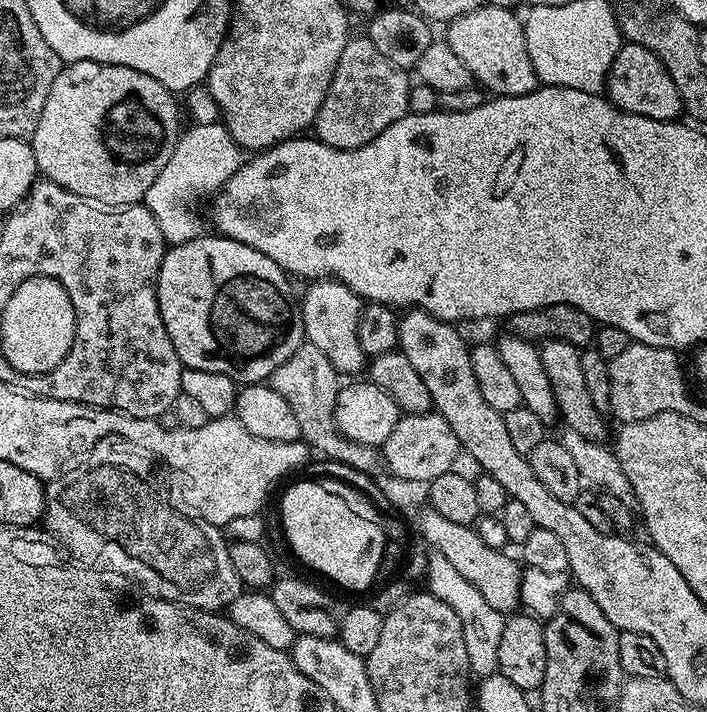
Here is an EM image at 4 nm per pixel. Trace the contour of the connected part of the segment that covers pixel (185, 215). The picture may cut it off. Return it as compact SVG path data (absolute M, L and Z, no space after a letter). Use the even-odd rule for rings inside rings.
M216 121L189 125L177 140L174 153L162 168L143 198L143 204L155 216L169 245L192 241L203 231L202 220L196 210L196 198L214 194L241 168L243 149L234 142L227 127Z

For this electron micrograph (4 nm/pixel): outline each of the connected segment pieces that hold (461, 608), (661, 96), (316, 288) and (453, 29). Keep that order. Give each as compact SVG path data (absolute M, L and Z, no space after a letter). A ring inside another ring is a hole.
M429 551L427 555L427 591L442 598L442 602L446 602L446 606L458 614L462 634L466 638L466 658L470 658L473 673L480 678L492 675L498 669L498 642L502 638L505 613L494 610L494 606L490 606L490 602L486 602L486 598L482 598L482 594L478 594L478 590L474 590L474 586L470 586L470 582L466 582L466 578L462 578L462 574L458 574L458 570L454 570L454 566L442 558L442 554Z
M621 43L608 71L606 96L617 108L630 114L638 114L642 118L676 120L682 112L678 86L674 86L674 78L666 74L666 66L662 66L659 58L641 44Z
M321 278L307 285L304 296L299 301L300 317L304 323L304 334L307 343L318 346L326 358L341 374L347 372L363 373L366 368L366 357L362 342L358 342L358 318L362 301L360 295L340 280Z
M484 2L479 8L462 14L462 18L454 18L446 24L446 43L450 50L462 58L462 66L470 70L473 81L493 97L525 96L538 87L534 62L530 62L530 54L526 50L524 26L516 14L513 9Z

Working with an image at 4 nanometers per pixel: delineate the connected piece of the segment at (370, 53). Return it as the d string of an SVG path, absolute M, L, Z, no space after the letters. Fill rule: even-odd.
M360 34L357 40L356 37L349 39L346 50L342 50L342 58L338 58L334 78L330 78L330 90L326 90L326 98L316 115L315 139L338 150L354 150L378 138L386 126L409 115L412 84L408 76L405 69L386 62L386 58L378 54L378 46L374 46L367 35Z

